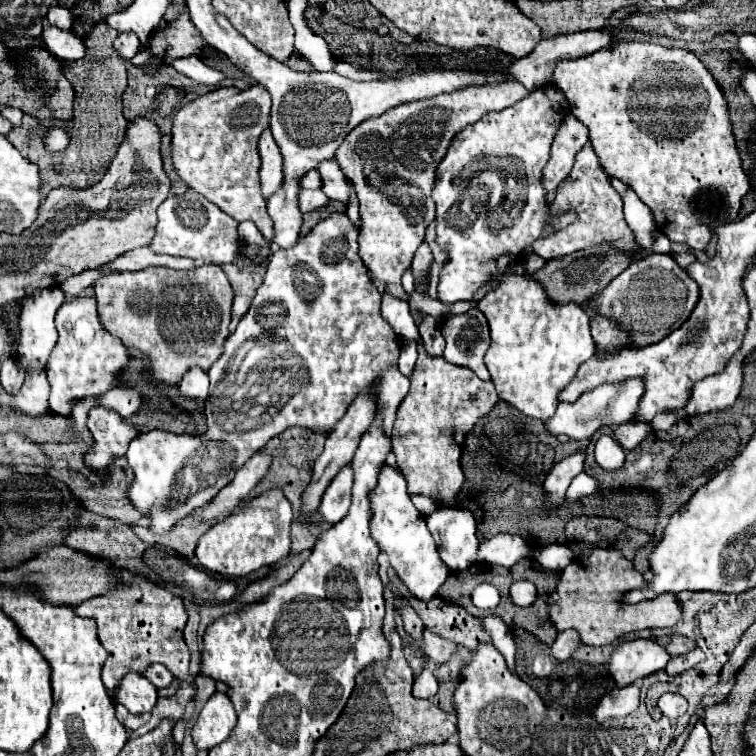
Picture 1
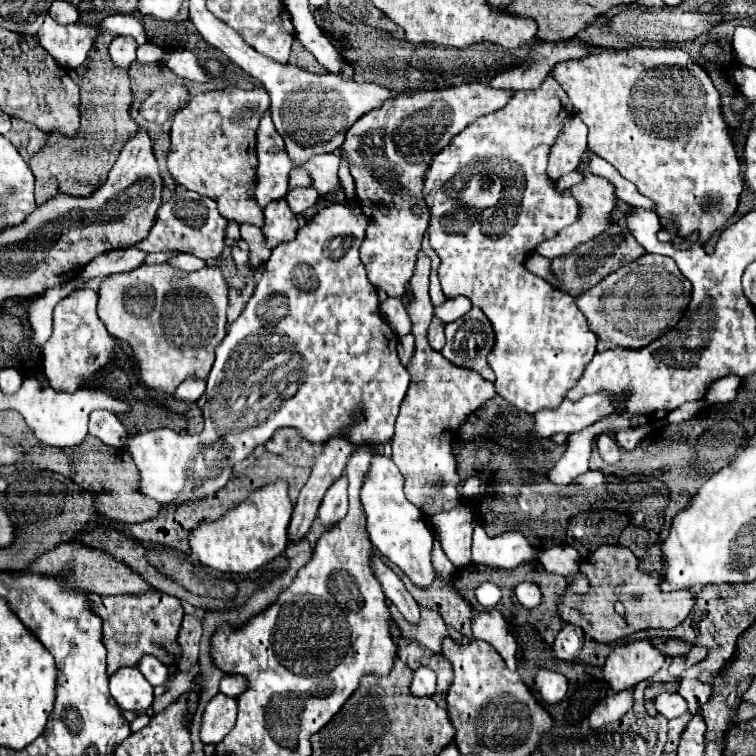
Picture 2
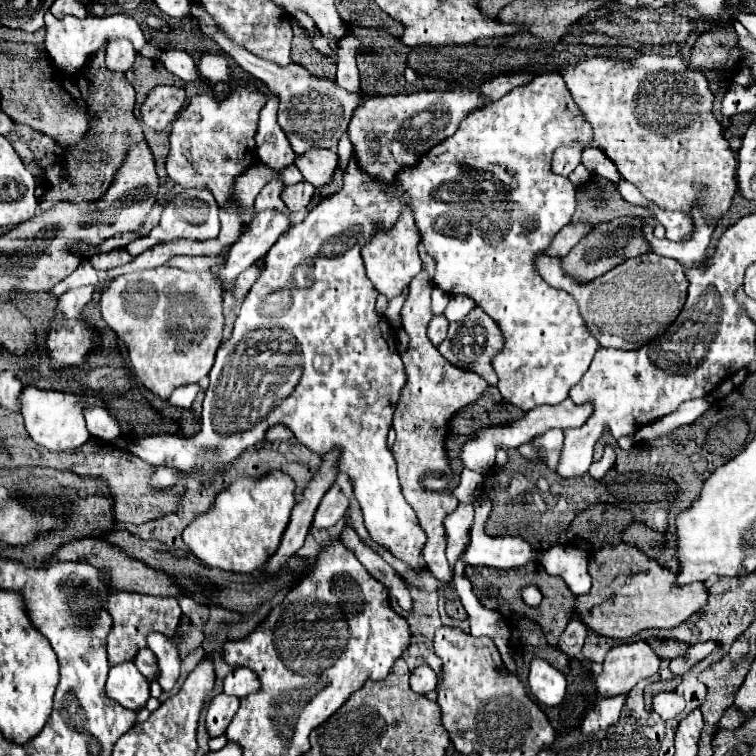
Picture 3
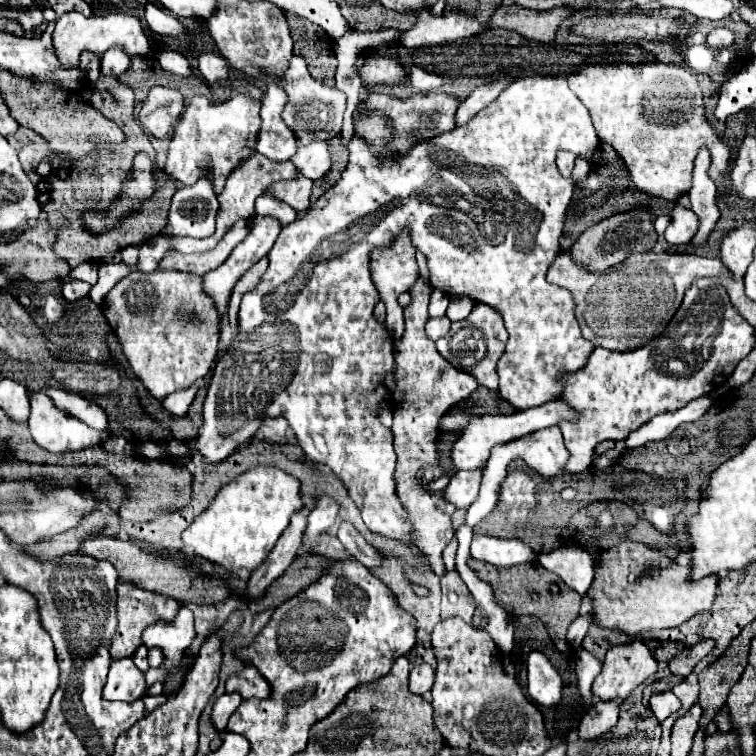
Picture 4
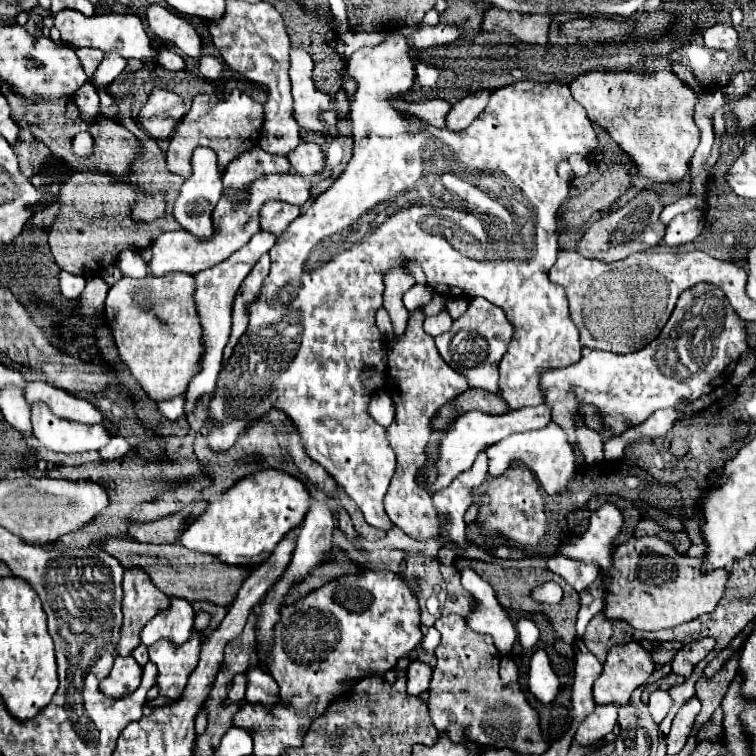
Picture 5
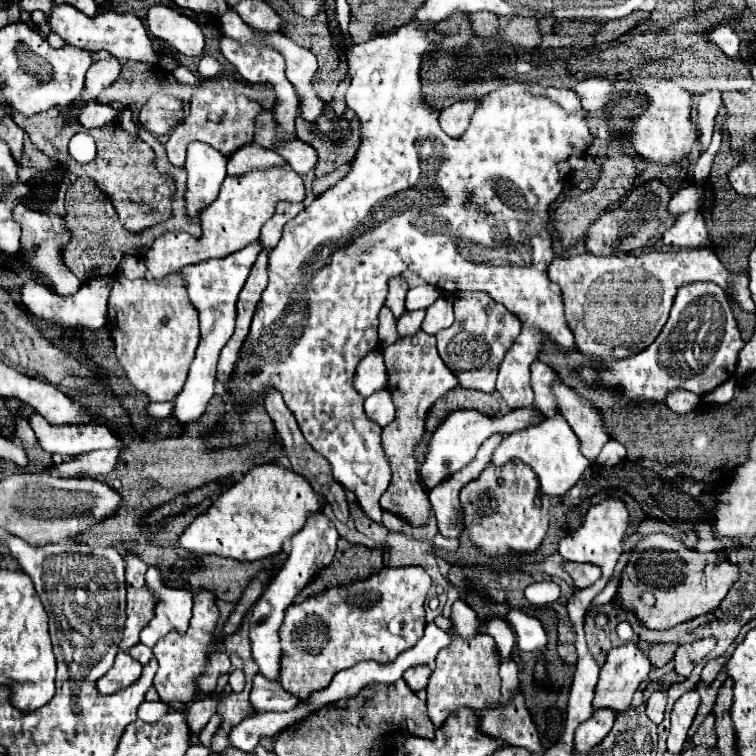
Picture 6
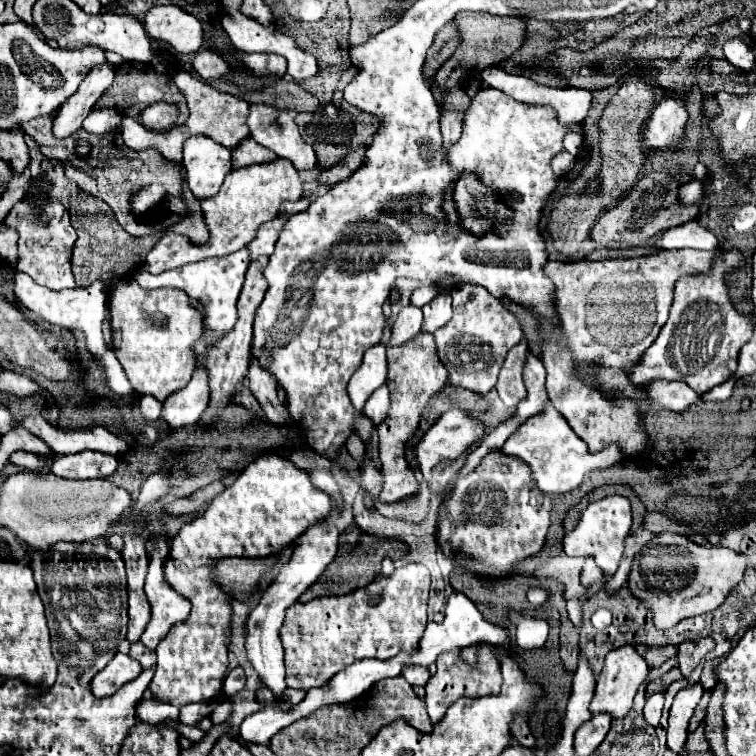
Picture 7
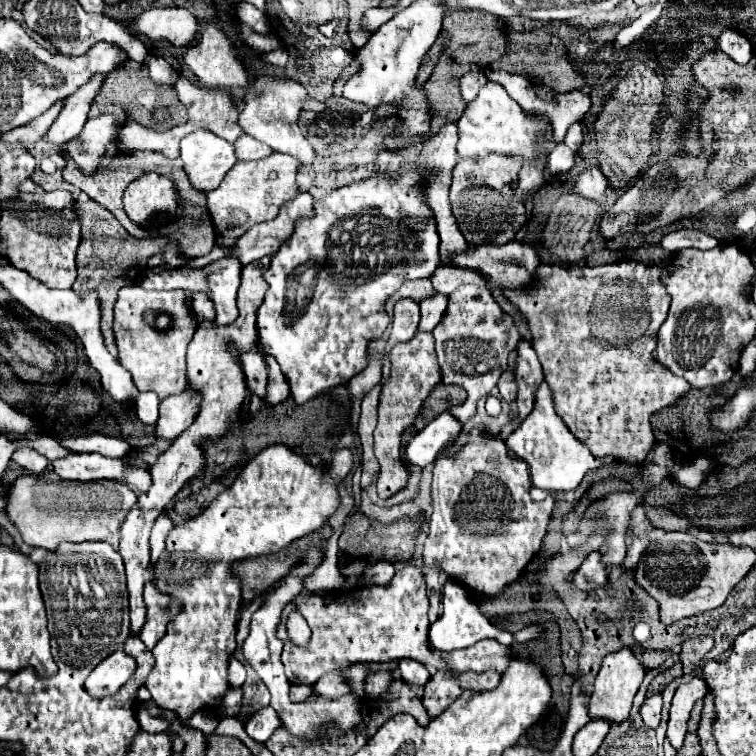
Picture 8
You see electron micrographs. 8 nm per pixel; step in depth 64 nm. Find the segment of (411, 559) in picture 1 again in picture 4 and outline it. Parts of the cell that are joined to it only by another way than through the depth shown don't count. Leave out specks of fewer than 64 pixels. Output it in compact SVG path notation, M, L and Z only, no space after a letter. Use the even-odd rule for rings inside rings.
M520 78L514 84L510 84L494 102L490 102L484 110L480 110L466 126L454 128L446 134L438 134L434 138L428 138L426 142L416 142L408 152L404 154L394 154L390 150L386 150L384 154L374 152L372 144L354 134L348 148L350 148L350 160L346 170L342 172L340 180L336 182L336 186L332 186L326 194L320 196L320 200L316 200L302 218L294 220L292 224L284 226L278 240L274 242L274 248L268 252L268 270L262 276L262 282L248 292L242 298L240 304L240 330L238 336L234 338L234 344L230 344L226 348L226 352L222 354L222 358L216 364L210 388L208 388L208 396L204 402L204 424L200 428L200 436L196 438L196 444L186 446L183 441L176 438L168 438L166 444L164 440L156 440L156 442L144 442L140 446L140 454L144 458L160 458L160 454L166 450L172 456L184 456L188 450L194 450L194 446L206 456L208 462L218 462L224 460L232 450L240 448L244 442L252 440L260 428L258 418L274 418L274 416L284 416L292 430L296 432L298 444L302 446L306 458L312 458L312 462L316 464L324 464L328 466L346 486L350 498L356 502L356 506L362 512L362 520L364 524L378 534L384 536L392 536L404 542L410 542L410 522L406 520L406 512L402 510L398 498L396 498L396 490L394 490L394 464L396 464L396 452L392 448L392 432L388 428L384 428L378 418L376 418L376 406L380 400L390 400L392 392L394 392L394 374L392 374L392 364L394 364L394 356L392 356L392 340L388 344L388 330L384 326L380 326L374 318L374 306L380 302L380 294L378 288L374 286L372 274L370 274L370 254L374 250L384 250L390 248L394 244L394 240L398 238L398 234L402 230L410 232L410 240L412 246L416 250L420 250L426 256L426 264L428 264L428 272L430 272L430 284L432 288L438 288L442 292L446 292L448 296L468 296L472 300L490 304L492 308L496 308L506 324L506 330L510 334L508 342L506 342L506 350L502 354L502 358L498 360L498 376L500 376L500 396L510 402L516 410L526 410L526 408L534 408L534 406L542 406L550 400L558 400L562 386L558 382L558 376L562 372L574 372L578 368L582 368L586 364L586 358L590 356L590 352L594 350L594 346L590 342L586 342L580 334L580 326L574 318L574 302L572 296L566 288L554 286L550 282L546 282L546 270L550 268L550 262L554 262L554 258L558 256L560 250L560 236L562 236L562 226L564 226L564 218L566 212L572 204L572 190L574 190L574 182L572 180L564 180L558 170L556 170L556 154L560 150L568 150L574 154L582 154L590 152L598 146L598 136L594 130L594 124L590 120L590 114L586 110L586 106L572 94L572 90L568 88L566 78Z

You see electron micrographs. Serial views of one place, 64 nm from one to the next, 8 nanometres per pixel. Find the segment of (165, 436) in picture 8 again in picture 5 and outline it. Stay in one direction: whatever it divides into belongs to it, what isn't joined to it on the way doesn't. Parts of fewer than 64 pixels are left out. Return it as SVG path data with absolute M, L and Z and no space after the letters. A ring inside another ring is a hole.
M260 230L258 234L252 236L252 240L246 246L236 250L230 258L226 258L218 266L202 270L202 272L198 272L194 276L194 280L196 280L194 302L196 302L196 308L198 308L198 314L200 314L200 322L202 322L202 332L204 332L204 336L202 336L204 338L204 354L202 354L202 362L198 362L198 374L194 374L194 378L190 380L190 386L186 390L186 398L184 398L184 414L186 416L194 414L198 402L204 396L210 396L214 392L216 378L218 378L218 372L222 368L222 350L228 344L230 330L232 330L234 296L236 296L242 280L250 274L250 270L260 260L260 256L266 254L274 246L274 242L276 242L276 238L272 234Z

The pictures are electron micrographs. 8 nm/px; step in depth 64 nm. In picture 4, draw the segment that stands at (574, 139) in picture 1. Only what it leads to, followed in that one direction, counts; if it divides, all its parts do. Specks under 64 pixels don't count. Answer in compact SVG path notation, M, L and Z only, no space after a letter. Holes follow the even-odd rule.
M560 152L556 156L556 166L558 166L558 172L564 176L564 178L570 178L572 176L572 168L574 168L574 154L572 152Z

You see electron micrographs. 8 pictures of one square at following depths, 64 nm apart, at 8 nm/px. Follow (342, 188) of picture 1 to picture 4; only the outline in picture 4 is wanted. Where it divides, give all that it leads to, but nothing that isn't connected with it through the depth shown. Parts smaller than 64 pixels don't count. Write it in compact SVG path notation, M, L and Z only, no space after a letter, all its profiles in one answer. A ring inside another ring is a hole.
M310 142L310 146L300 146L290 160L298 168L298 172L310 180L318 180L326 176L332 166L330 150L324 152L322 142Z

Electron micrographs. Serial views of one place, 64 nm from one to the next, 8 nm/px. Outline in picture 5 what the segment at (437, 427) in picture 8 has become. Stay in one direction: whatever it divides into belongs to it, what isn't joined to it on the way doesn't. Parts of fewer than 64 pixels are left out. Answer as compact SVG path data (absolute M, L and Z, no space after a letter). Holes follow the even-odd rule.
M544 404L542 406L532 406L532 408L526 406L522 410L508 410L502 416L490 416L490 414L478 412L478 410L458 414L450 422L450 426L442 432L442 440L440 440L440 446L438 446L438 458L434 460L438 478L432 484L432 490L440 490L440 488L448 486L452 482L452 478L456 478L460 472L468 470L474 464L478 452L484 450L486 446L492 446L498 440L502 440L502 438L506 438L514 432L528 432L528 430L544 428L548 422L550 422L550 408L544 406Z

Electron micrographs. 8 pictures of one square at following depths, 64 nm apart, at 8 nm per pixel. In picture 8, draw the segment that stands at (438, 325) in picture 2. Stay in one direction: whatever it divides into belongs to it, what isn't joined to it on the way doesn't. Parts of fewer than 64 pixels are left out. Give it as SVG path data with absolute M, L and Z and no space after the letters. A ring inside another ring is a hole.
M434 294L432 298L420 300L420 324L418 330L432 332L436 324L442 320L442 314L446 310L446 296L444 294Z

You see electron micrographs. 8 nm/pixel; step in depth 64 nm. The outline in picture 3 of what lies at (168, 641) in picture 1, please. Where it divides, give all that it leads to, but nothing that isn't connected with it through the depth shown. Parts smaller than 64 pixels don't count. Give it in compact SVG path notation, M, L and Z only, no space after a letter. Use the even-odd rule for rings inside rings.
M112 592L112 598L108 600L106 610L114 618L114 626L106 640L108 660L112 666L120 664L124 660L134 660L136 652L146 646L146 634L164 632L166 636L172 636L178 626L180 616L182 616L182 610L180 610L176 598L146 596L146 594L134 594L134 592Z

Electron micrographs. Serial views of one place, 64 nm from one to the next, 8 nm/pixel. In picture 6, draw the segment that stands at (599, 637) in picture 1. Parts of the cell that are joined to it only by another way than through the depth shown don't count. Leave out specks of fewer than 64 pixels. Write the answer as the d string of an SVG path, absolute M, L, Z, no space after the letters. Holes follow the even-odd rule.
M650 534L640 540L622 572L618 600L636 612L652 630L674 628L680 622L708 614L720 606L728 590L740 576L740 566L730 560L716 564L718 552L696 552L668 534Z

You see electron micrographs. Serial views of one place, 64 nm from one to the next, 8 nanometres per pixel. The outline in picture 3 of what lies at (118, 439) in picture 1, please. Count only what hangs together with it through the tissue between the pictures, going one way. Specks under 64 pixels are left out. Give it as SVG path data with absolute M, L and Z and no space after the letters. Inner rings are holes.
M98 406L86 408L86 424L90 434L94 434L104 442L112 442L120 436L120 428L106 408L98 408Z

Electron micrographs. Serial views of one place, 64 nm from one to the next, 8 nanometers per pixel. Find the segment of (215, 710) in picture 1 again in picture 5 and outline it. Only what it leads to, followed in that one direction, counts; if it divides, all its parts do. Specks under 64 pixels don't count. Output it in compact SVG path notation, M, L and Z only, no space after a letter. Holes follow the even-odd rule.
M234 674L232 688L228 692L228 700L242 700L244 692L246 692L246 678L244 678L244 674Z

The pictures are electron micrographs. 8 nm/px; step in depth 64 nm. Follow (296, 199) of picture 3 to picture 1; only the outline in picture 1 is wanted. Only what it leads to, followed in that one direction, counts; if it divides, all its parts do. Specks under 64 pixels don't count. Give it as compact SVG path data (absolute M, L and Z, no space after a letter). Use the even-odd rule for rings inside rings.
M300 190L298 194L298 208L302 212L310 212L314 208L320 208L328 202L328 198L322 194L322 190Z

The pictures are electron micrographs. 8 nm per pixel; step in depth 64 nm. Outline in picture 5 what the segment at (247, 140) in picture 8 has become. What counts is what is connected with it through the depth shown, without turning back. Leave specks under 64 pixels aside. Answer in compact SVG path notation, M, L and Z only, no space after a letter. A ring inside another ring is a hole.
M254 146L250 150L244 150L240 158L234 158L234 162L230 162L230 166L224 172L224 188L244 190L244 186L248 186L252 178L258 178L260 174L274 174L288 170L290 162L286 156L268 154L260 146Z

